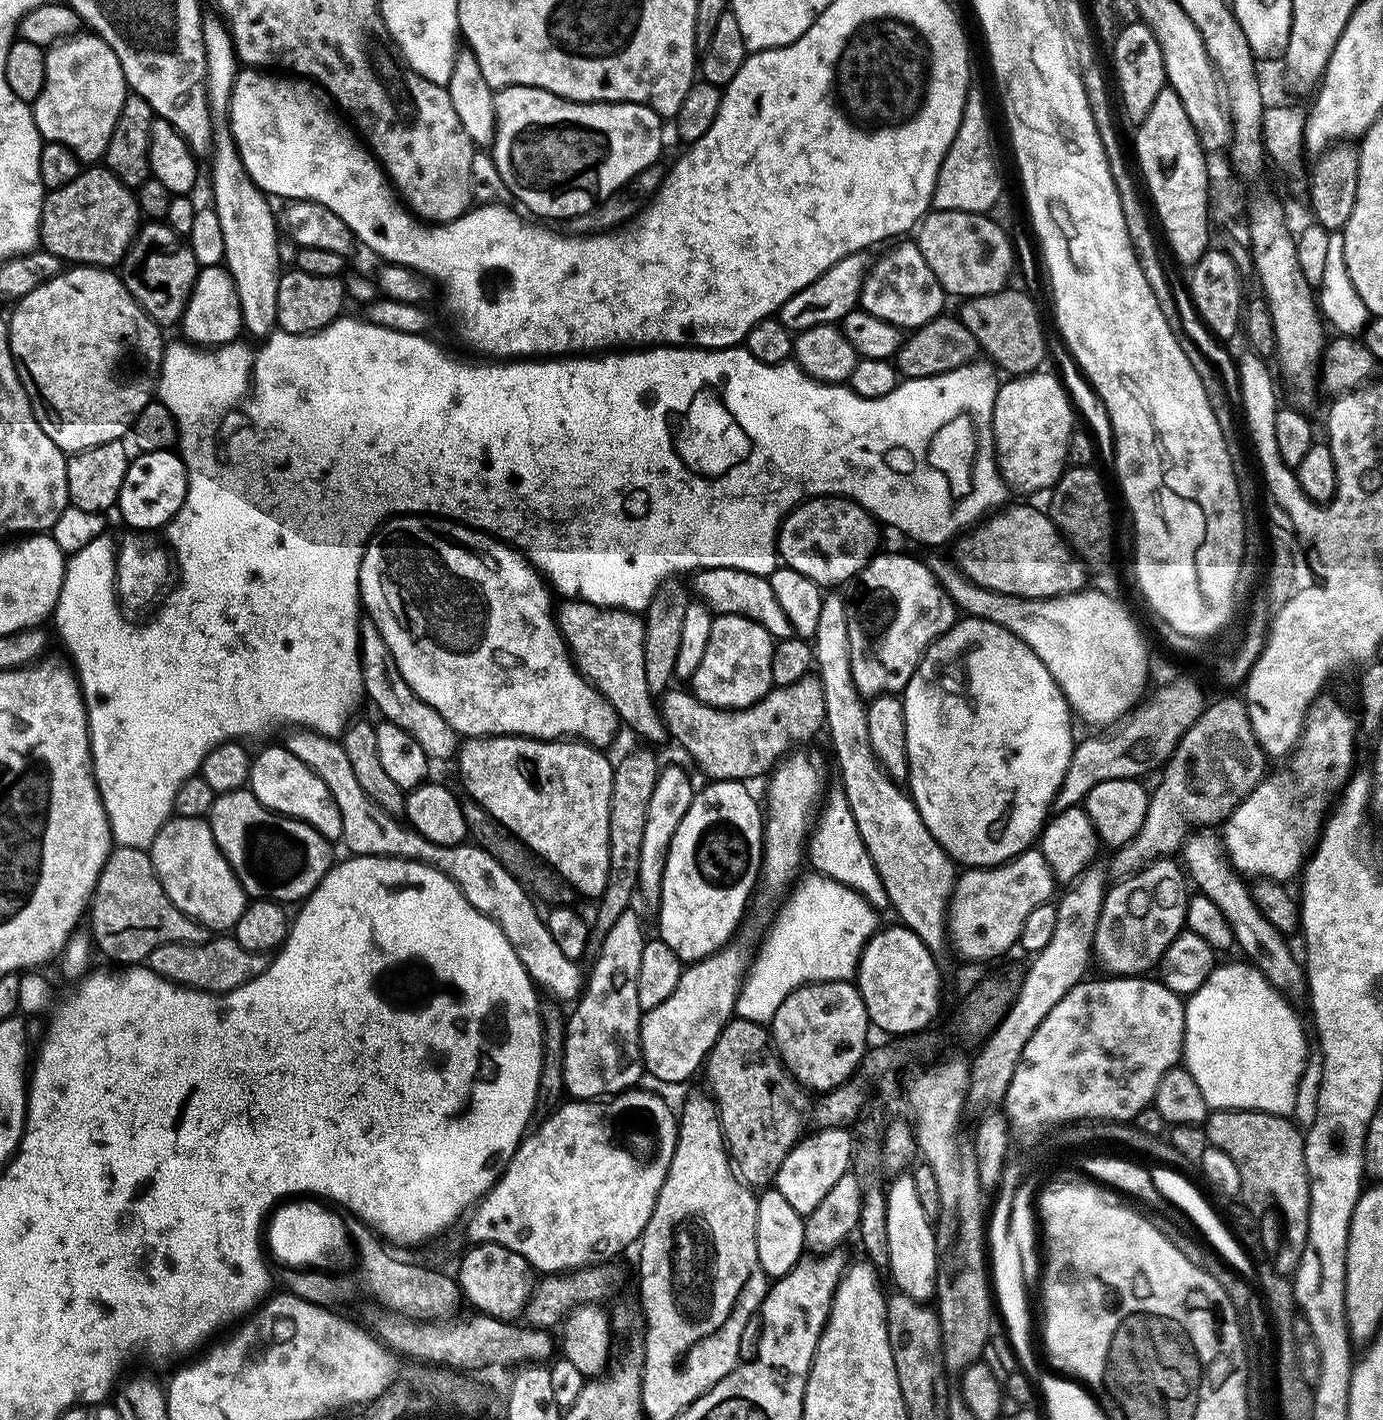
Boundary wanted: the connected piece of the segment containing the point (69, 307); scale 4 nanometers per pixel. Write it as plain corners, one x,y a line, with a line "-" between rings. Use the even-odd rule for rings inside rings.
72,266
69,270
61,270
54,278
50,278
44,284
39,284
30,294
26,294
20,300
15,301
12,316
7,317
8,341
12,347
12,354
16,357
27,383
30,385
30,399
32,401
32,412
41,430
58,446
65,454
85,452
99,444
109,444
112,440
120,440
128,431
129,424
135,420
136,415
150,403
150,392
144,389
144,383
148,380
148,363
152,360
152,340
156,340
162,332
161,325
152,323
136,303
135,298
128,293
123,280
115,271
104,266

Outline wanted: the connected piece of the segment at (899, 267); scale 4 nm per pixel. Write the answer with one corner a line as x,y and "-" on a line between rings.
904,242
893,243
893,248
885,256
880,256
877,260
875,257
871,261
860,291
859,307
874,314
874,318
882,318
901,330
915,330
945,311
946,293
934,270
926,266
926,258
922,258
919,244
900,243

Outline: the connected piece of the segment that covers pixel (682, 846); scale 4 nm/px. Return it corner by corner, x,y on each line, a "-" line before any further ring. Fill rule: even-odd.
717,780
708,782
704,789
697,791
692,798
692,805
686,810
686,814
682,818
682,822
678,822
678,830
674,834
674,838
668,847
668,861
666,862
666,870
664,878
660,882
660,895
658,903
660,903
660,932
659,939
666,942
666,946
670,946
670,950
674,950
676,957
681,962
695,962
697,960
705,960
711,956
713,952
723,948
725,944
733,939
732,931
740,924
740,919
744,916
744,907
748,904
748,899
752,896
752,887
757,887
758,881
762,876
762,861
764,858
764,825
766,823
765,813
756,805
756,800
752,797
752,792
747,783
738,780

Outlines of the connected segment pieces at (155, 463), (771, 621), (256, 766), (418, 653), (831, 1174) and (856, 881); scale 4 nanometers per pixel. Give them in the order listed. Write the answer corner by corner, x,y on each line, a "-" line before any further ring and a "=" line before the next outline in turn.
163,448
157,452
142,452
133,455
128,461
128,469
122,478
120,493
116,495
115,507
120,508
120,516
129,524
132,530
144,530
140,528
163,529
171,520
175,512
180,509
188,489
188,475
184,470
184,461
175,451
=
714,567
697,571
692,579
694,580
690,586
695,597
715,615
746,616
762,625
774,640
793,637
789,619
770,589
767,577
734,570
733,567
=
283,747
268,748
265,752
255,753
252,761
252,769
248,775
250,790
267,808
274,812
281,812
284,816
292,816
295,820
305,820
312,828
317,828
321,834
329,838
339,837
342,830
342,818
332,800
330,790
322,782
322,778
316,775
308,765
304,764
294,754
290,754
=
401,514
381,524
364,549
359,592
361,605
388,645
400,677
461,737
575,738
607,749
616,732
617,714
607,698
576,671
556,627
544,577
504,541
447,518
=
844,1126
823,1127
817,1132
809,1131
796,1141
790,1154
782,1158
774,1181
775,1191
780,1192
782,1198
786,1198
786,1202
790,1202
790,1206
794,1206
794,1210
798,1210
798,1214
805,1218
818,1206
818,1202
822,1202
822,1198
826,1198
826,1194
830,1194
830,1189
837,1184
838,1178
849,1175
854,1164
854,1139
852,1140
851,1134
847,1132
849,1129
=
842,792
829,795
833,810
824,816
824,827
820,830
820,842
811,841
808,846
808,862
815,867
817,873
830,877
848,888
854,889
877,910
886,909
891,905
888,891
884,888
876,866
865,846
864,839
860,836
856,824
853,822
849,804

